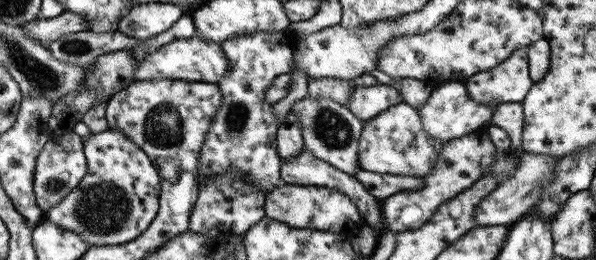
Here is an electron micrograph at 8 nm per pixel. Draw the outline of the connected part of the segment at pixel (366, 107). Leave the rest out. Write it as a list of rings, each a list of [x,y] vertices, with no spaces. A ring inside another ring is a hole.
[[[378,83],[368,87],[356,87],[347,107],[356,118],[367,121],[389,106],[402,102],[402,94],[396,85]]]

